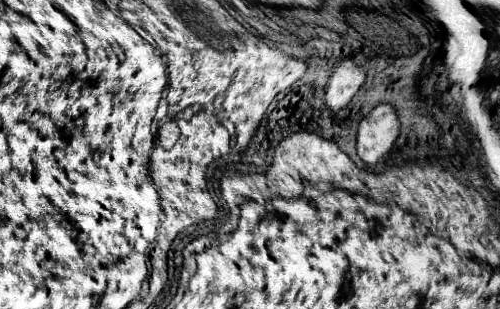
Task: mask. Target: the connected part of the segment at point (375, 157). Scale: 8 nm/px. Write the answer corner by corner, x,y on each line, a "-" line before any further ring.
377,105
369,111
357,129
357,155
361,161
375,165
399,137
397,113
391,105

